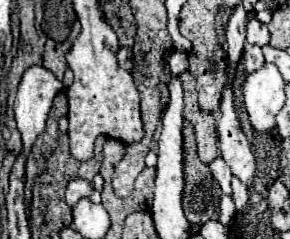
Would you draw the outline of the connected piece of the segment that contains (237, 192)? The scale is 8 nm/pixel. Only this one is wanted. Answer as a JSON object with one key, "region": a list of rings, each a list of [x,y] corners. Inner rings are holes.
{"region":[[[233,178],[231,182],[233,186],[233,200],[235,200],[235,206],[237,206],[237,216],[243,214],[245,206],[247,206],[247,200],[249,200],[249,194],[247,194],[247,188],[243,188],[243,184],[239,184],[239,180]]]}

